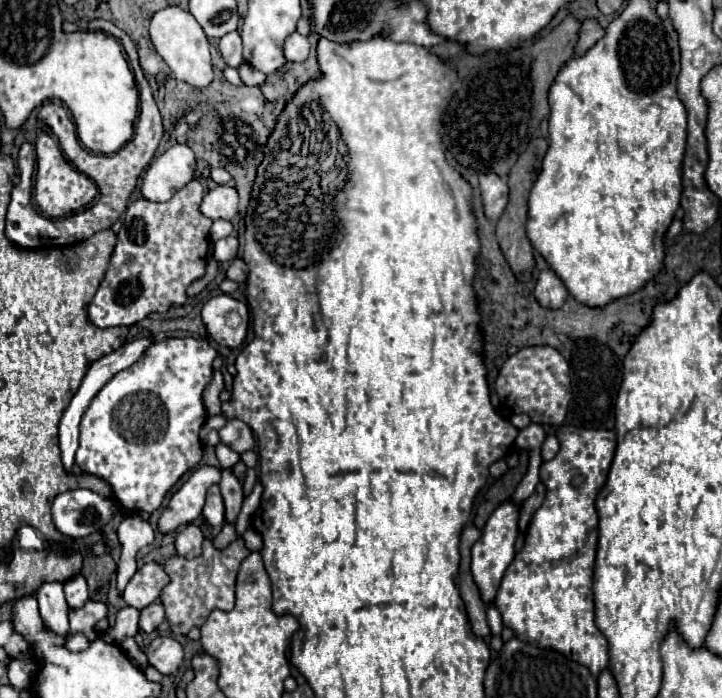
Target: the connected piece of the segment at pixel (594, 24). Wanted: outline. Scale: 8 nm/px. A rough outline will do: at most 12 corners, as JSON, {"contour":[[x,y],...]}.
{"contour":[[583,18],[577,56],[585,54],[603,36],[605,28],[595,18]]}

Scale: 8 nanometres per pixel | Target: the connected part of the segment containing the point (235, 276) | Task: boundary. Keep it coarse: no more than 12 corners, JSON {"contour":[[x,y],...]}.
{"contour":[[235,258],[225,278],[239,284],[247,282],[247,264]]}

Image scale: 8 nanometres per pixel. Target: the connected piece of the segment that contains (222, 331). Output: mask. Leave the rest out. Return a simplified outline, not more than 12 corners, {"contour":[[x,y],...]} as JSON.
{"contour":[[219,294],[201,316],[217,344],[239,348],[249,328],[247,304]]}

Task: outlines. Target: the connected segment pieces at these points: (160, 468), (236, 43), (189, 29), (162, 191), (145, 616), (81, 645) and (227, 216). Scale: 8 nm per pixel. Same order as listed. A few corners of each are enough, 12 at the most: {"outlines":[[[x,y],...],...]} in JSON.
{"outlines":[[[155,342],[91,400],[77,466],[123,514],[201,460],[217,350]],[[229,32],[219,40],[219,52],[227,66],[243,64],[239,32]],[[179,6],[159,10],[151,40],[177,80],[213,82],[209,40]],[[175,144],[151,162],[141,194],[167,202],[193,180],[193,150]],[[155,602],[141,610],[139,628],[151,634],[165,620],[165,608]],[[79,632],[65,640],[65,648],[81,652],[89,638]],[[233,186],[209,190],[201,214],[211,220],[231,220],[239,194]]]}

